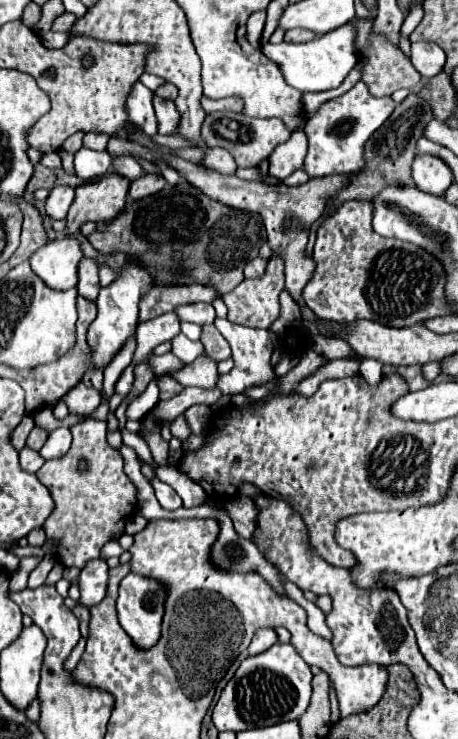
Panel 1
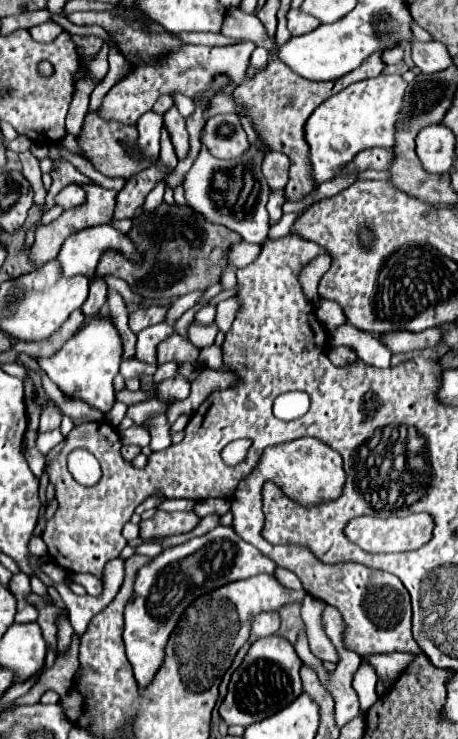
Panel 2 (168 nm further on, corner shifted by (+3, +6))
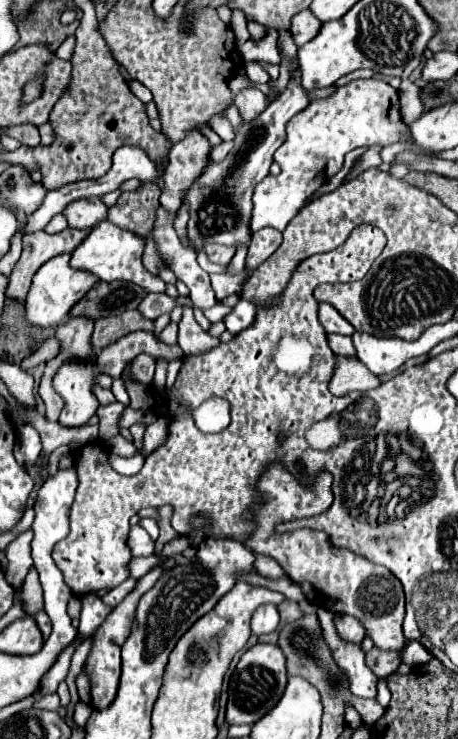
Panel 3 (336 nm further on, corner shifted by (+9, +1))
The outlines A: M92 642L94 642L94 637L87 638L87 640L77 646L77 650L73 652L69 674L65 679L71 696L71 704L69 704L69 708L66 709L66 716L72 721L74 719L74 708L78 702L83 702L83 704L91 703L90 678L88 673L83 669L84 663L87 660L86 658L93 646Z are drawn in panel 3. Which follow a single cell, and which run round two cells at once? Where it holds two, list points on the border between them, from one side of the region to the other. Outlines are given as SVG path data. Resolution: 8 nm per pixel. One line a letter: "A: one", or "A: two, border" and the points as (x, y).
A: two, border (83, 671), (74, 679), (78, 701)

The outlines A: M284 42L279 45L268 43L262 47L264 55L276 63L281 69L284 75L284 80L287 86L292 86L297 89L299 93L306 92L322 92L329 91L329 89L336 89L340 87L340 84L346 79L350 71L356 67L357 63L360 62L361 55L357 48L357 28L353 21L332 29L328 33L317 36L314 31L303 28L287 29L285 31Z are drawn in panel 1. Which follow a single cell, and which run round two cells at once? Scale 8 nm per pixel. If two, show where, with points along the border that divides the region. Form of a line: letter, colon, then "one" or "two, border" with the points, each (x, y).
A: two, border (317, 36), (306, 42), (284, 42)

